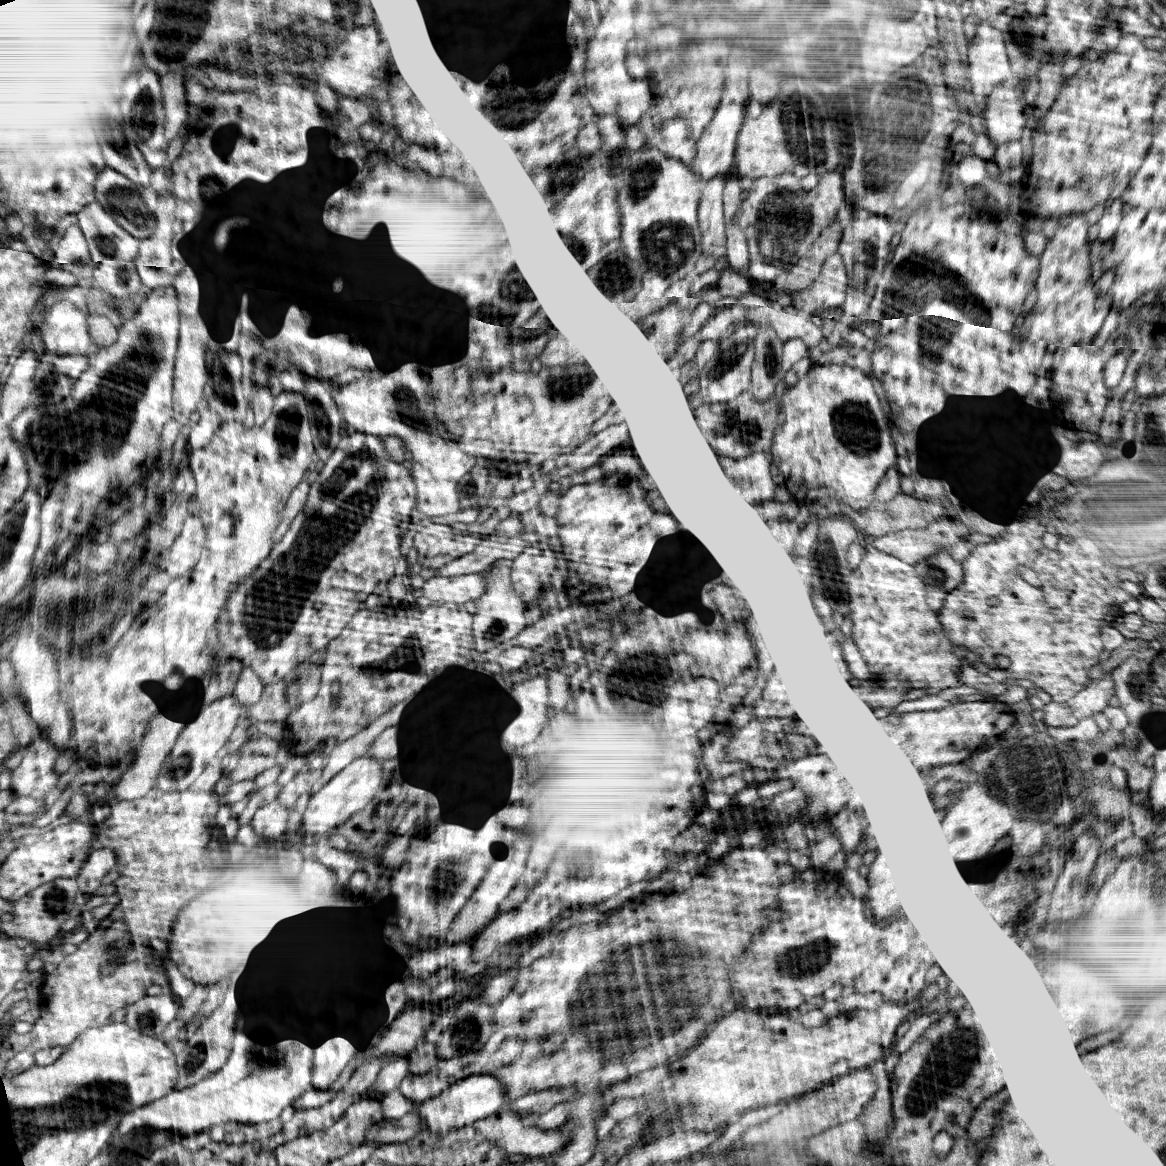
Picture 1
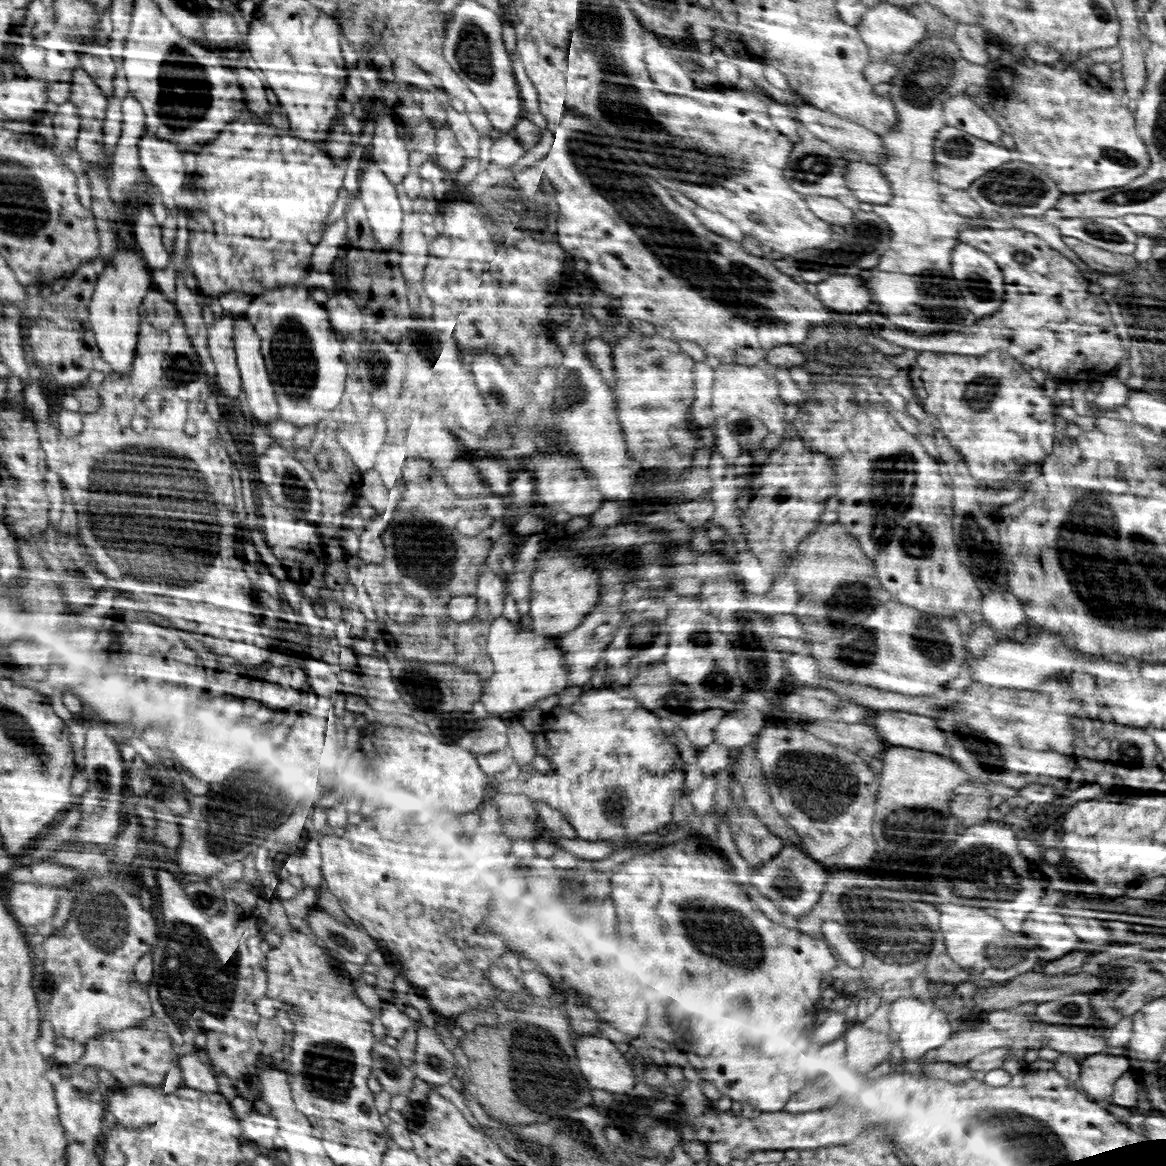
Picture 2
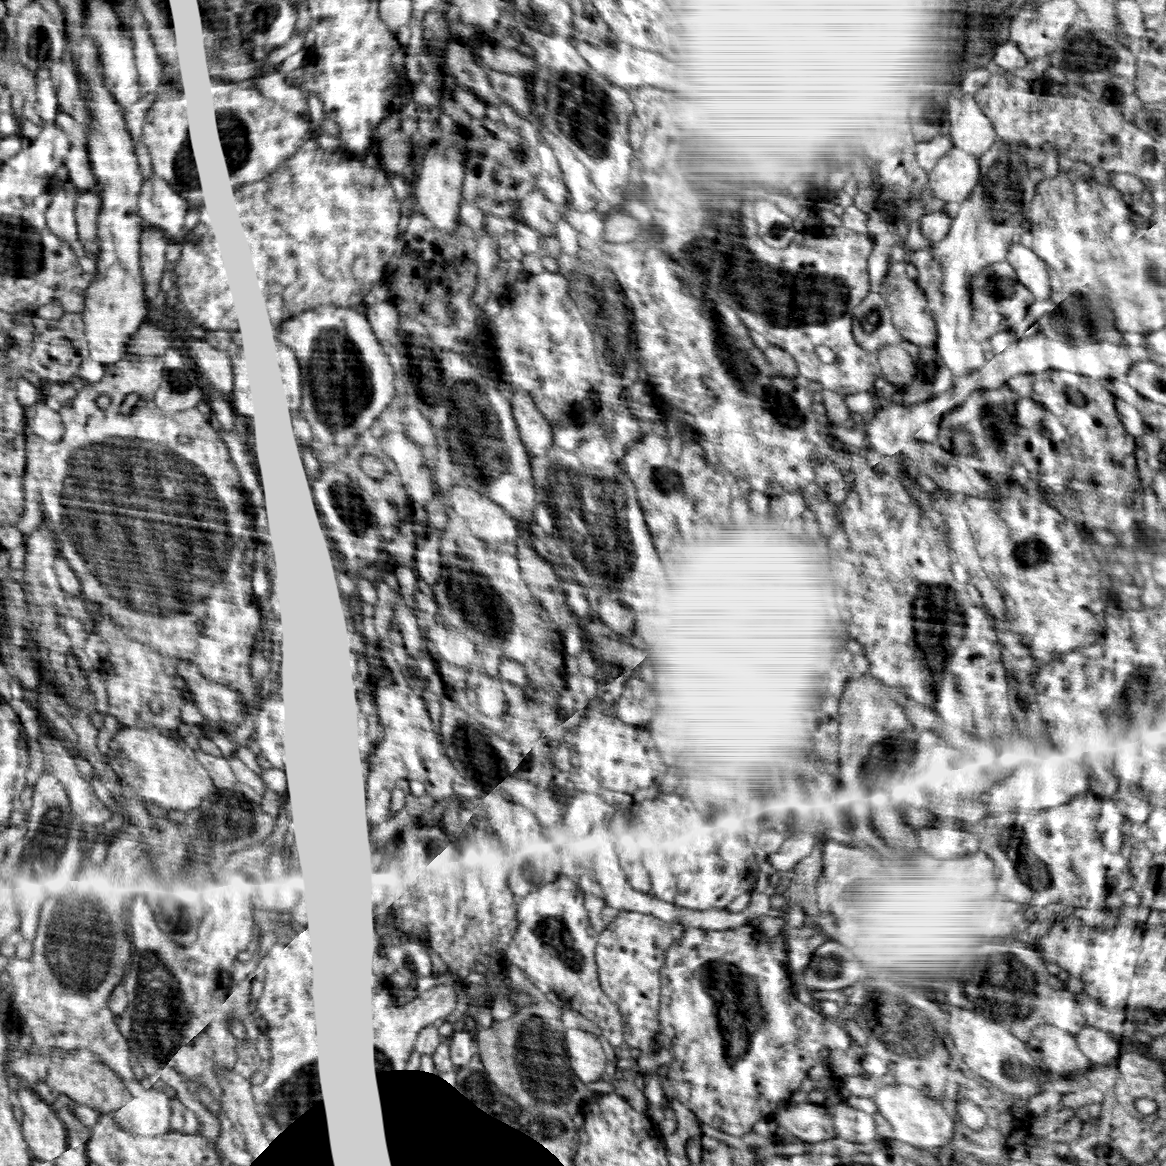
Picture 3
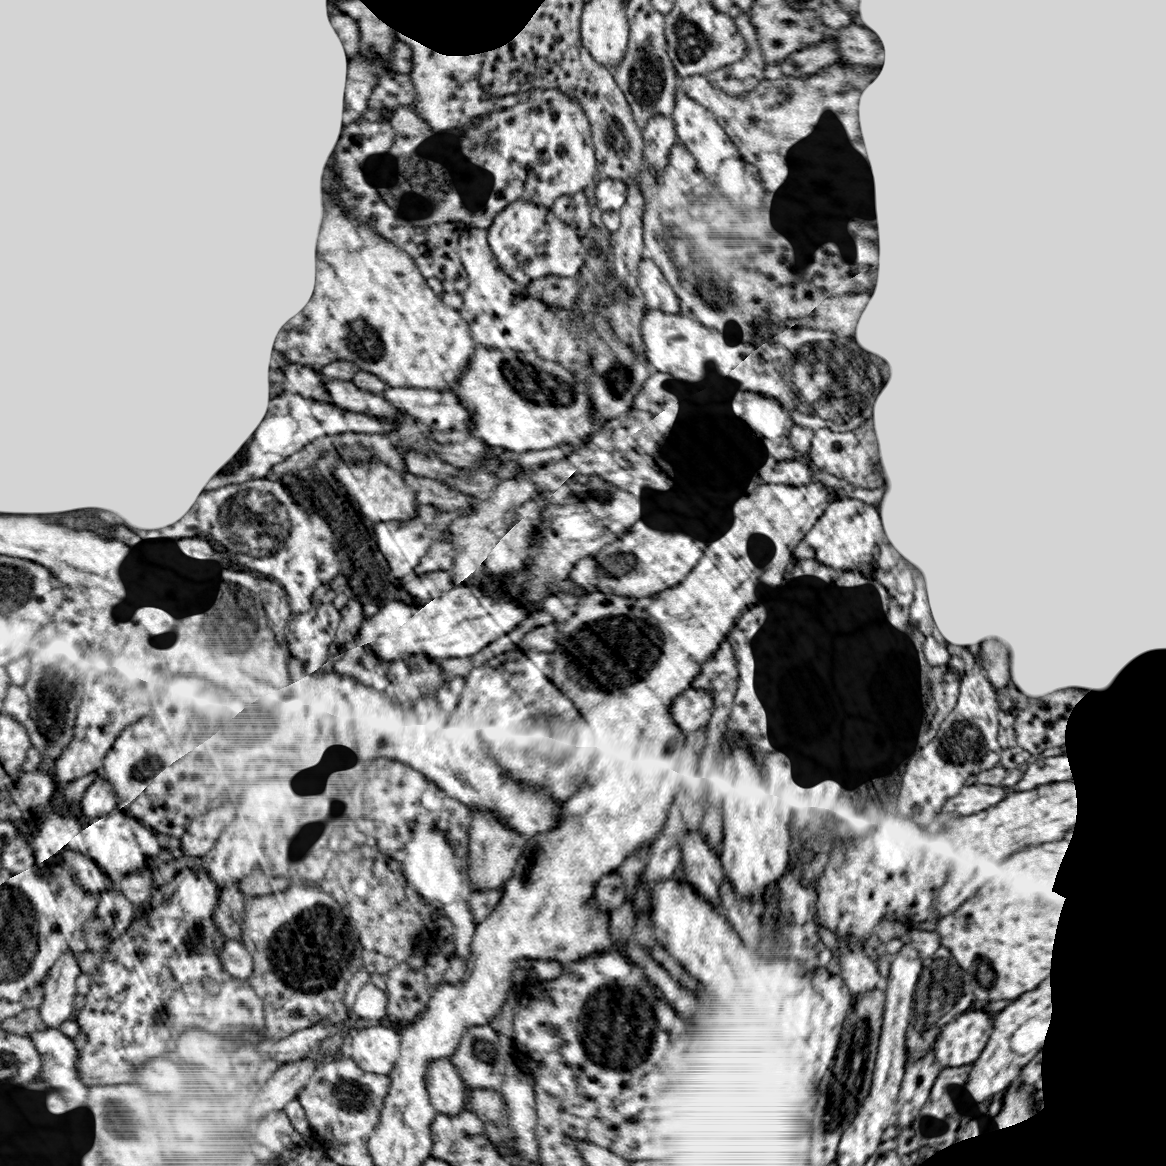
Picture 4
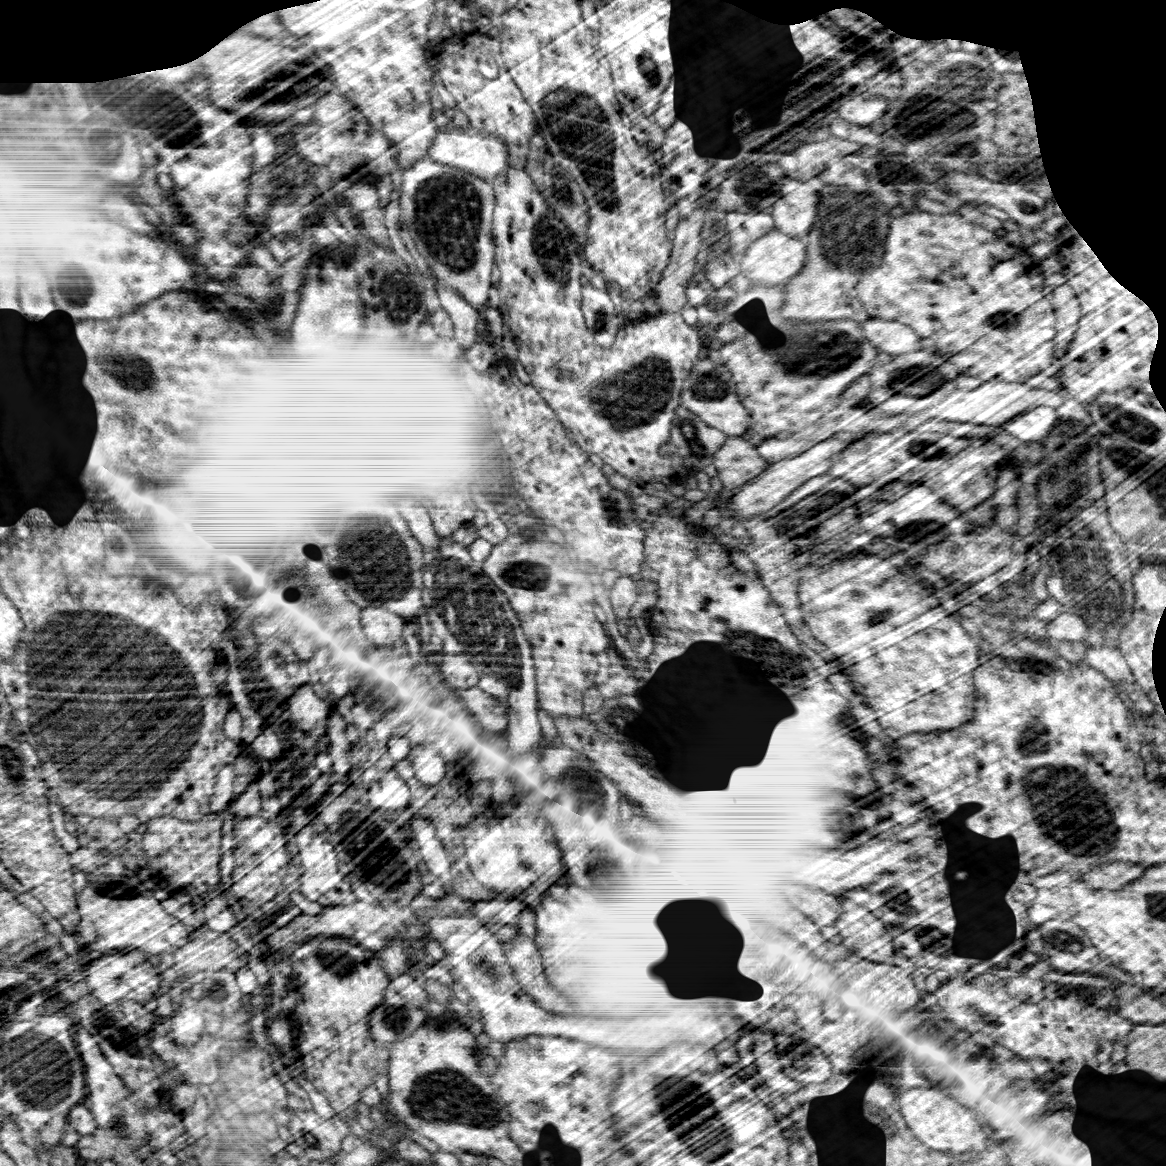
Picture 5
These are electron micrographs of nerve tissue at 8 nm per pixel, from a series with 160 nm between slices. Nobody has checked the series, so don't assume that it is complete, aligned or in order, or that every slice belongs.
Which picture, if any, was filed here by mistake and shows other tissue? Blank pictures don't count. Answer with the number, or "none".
4

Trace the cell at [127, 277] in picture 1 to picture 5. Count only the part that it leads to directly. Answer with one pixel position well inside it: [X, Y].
[896, 340]

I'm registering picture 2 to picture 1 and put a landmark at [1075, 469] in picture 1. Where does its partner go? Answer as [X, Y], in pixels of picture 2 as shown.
[600, 1074]

